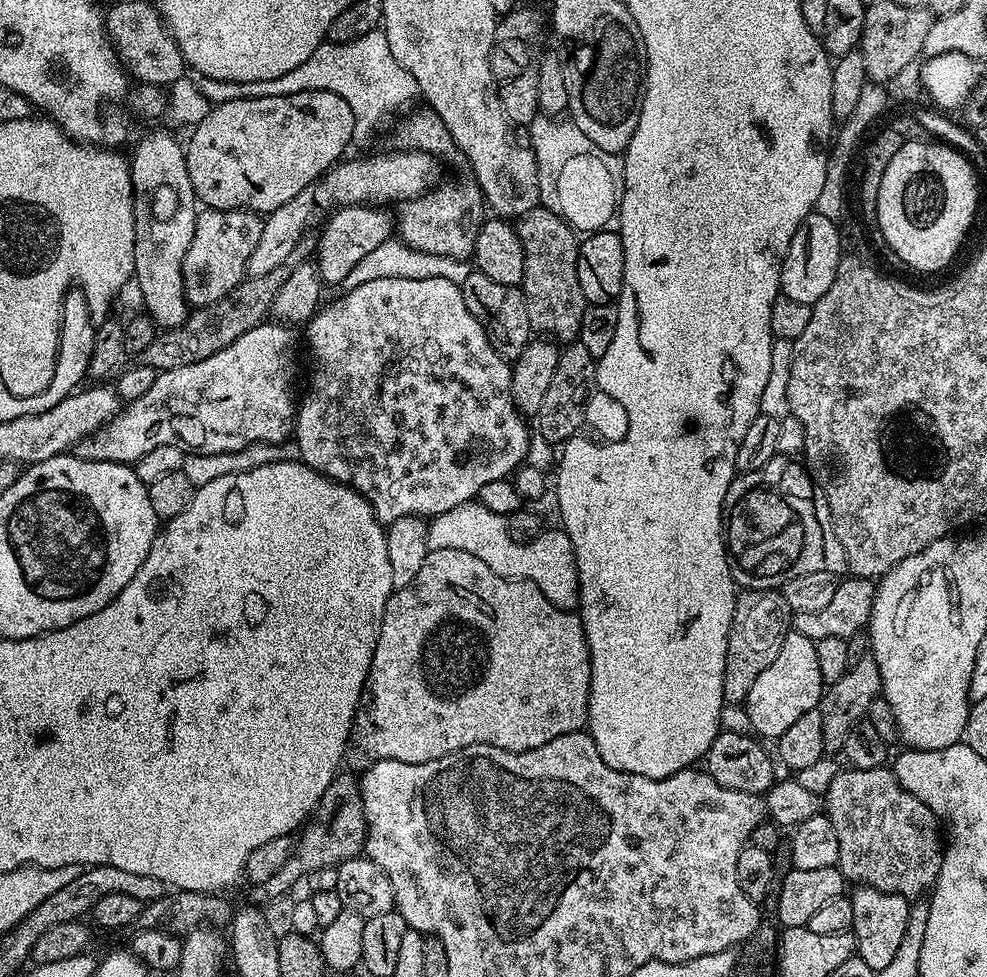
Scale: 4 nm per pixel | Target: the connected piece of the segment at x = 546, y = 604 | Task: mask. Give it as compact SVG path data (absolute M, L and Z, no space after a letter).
M431 549L426 562L422 562L422 570L418 570L414 582L410 582L410 586L395 589L392 597L386 602L386 610L382 614L382 626L372 659L372 669L368 675L368 681L364 684L360 704L356 707L356 716L352 720L352 732L348 735L348 744L344 748L343 763L349 769L363 770L383 760L425 764L475 744L489 744L507 752L525 752L534 750L538 746L546 746L546 742L562 734L579 732L587 725L591 677L590 650L584 627L575 611L556 608L554 602L550 602L550 598L546 598L546 594L542 594L542 590L534 586L534 582L506 580L503 576L494 574L494 570L486 566L486 562L474 558L474 554L466 554L466 550Z

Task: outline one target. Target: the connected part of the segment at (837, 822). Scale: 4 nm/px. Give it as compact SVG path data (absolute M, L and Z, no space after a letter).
M851 766L845 767L845 772L840 772L828 784L828 789L822 792L822 808L830 818L830 822L834 826L834 834L838 834L838 854L840 855L839 869L844 875L845 881L860 880L856 882L867 882L869 885L883 888L887 891L906 896L909 898L920 898L920 896L929 891L935 885L940 867L942 866L942 858L944 857L944 844L942 843L942 824L937 820L936 815L930 810L930 806L926 806L926 802L918 802L918 798L914 798L914 794L910 794L910 790L903 788L898 782L895 771L891 767L875 768L874 770L858 770Z

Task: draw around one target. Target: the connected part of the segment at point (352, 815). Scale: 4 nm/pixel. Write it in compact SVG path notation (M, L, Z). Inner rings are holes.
M341 771L330 782L330 786L326 786L326 794L322 794L322 798L316 803L315 812L299 836L282 870L278 870L278 874L271 875L266 878L266 882L251 889L253 898L260 900L256 902L267 902L279 896L287 896L299 880L301 883L314 870L322 870L322 866L335 868L336 865L353 860L364 852L364 843L368 837L366 814L360 797L360 781L351 771Z

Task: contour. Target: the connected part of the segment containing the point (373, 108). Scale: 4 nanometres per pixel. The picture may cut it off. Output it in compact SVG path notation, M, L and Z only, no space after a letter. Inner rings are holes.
M383 30L362 34L362 38L354 38L354 42L345 44L319 44L314 54L310 54L310 58L302 62L302 66L294 66L294 70L278 74L278 78L266 78L262 82L226 82L222 78L205 76L199 81L199 85L200 93L212 106L250 98L289 96L299 92L338 94L338 98L342 98L342 102L346 102L346 106L350 106L354 114L357 141L366 139L387 116L395 117L403 104L410 103L418 96L415 78L410 70L406 70L406 66L399 64L398 58L394 58Z

